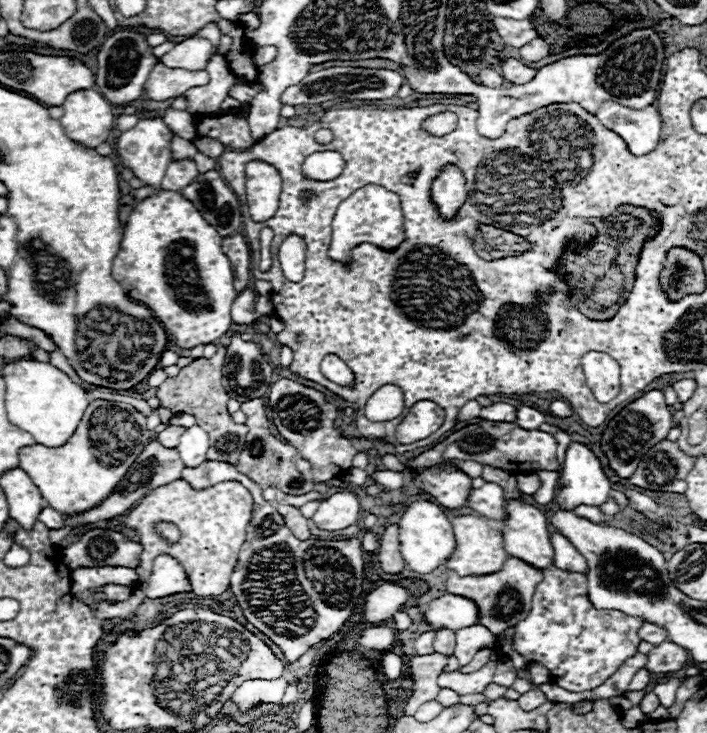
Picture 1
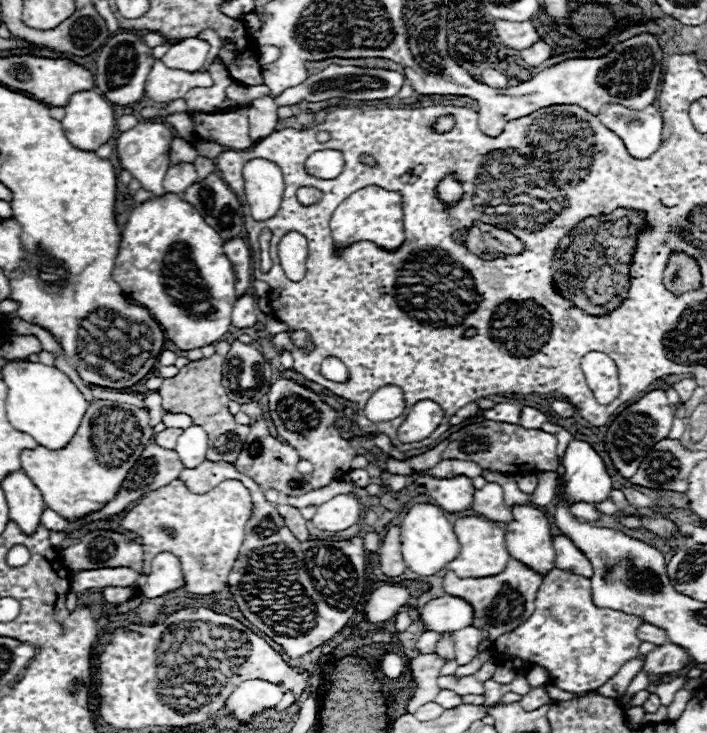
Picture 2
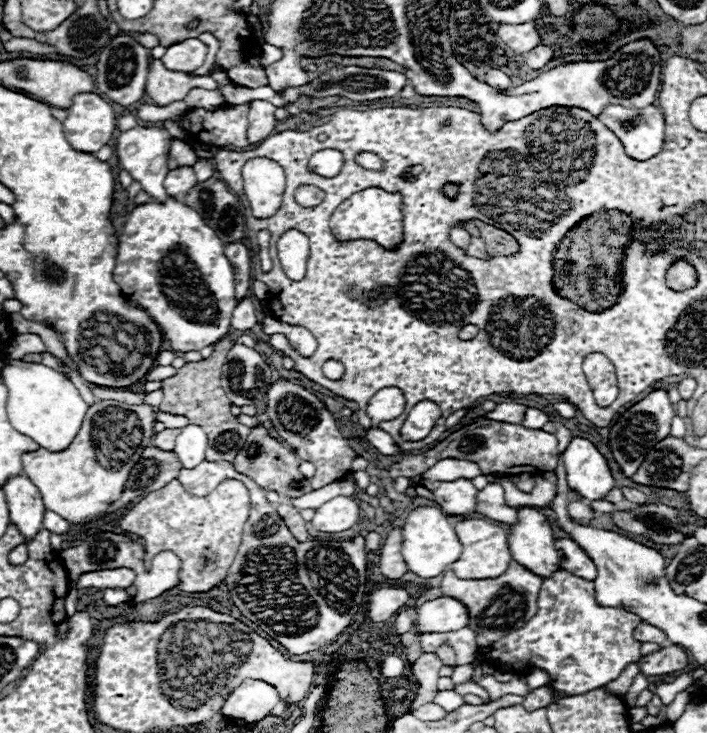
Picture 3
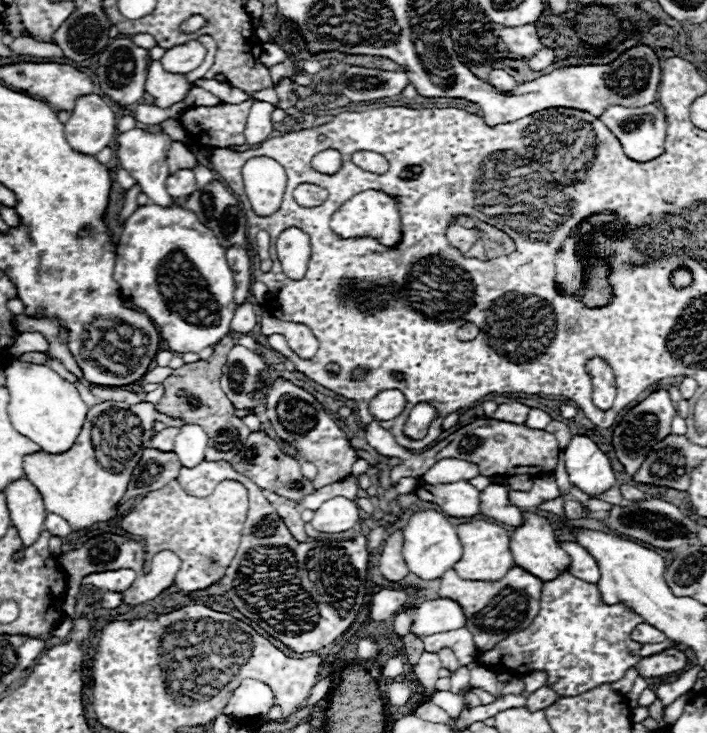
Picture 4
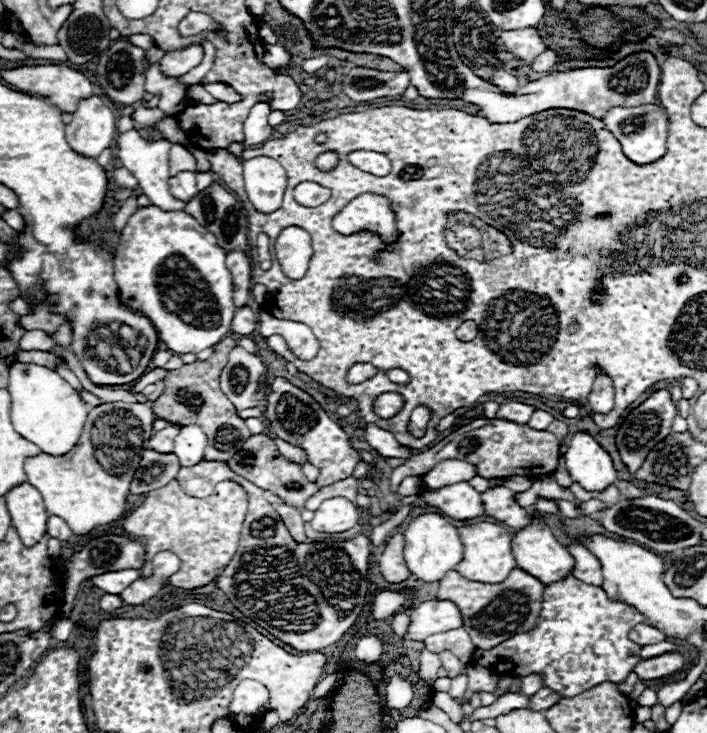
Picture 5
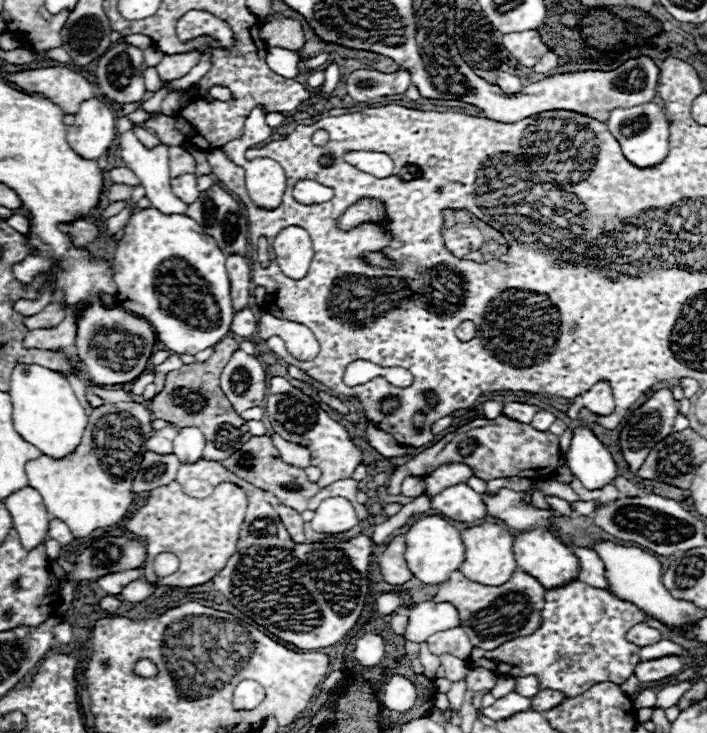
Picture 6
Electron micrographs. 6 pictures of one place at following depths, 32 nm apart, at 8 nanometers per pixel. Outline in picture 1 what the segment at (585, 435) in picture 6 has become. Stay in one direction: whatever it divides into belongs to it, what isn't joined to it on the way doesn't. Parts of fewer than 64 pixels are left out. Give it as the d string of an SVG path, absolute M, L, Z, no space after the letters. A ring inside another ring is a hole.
M570 442L558 482L558 504L566 510L572 510L576 504L600 506L610 498L610 490L610 480L594 452L586 444Z

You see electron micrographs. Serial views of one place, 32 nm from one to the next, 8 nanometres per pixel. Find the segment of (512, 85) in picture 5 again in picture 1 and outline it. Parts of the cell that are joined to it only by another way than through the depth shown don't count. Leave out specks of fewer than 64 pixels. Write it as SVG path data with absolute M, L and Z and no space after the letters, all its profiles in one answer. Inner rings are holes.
M482 70L480 74L478 74L478 82L480 84L484 84L484 86L504 86L504 78L500 76L500 72L496 72L496 70Z

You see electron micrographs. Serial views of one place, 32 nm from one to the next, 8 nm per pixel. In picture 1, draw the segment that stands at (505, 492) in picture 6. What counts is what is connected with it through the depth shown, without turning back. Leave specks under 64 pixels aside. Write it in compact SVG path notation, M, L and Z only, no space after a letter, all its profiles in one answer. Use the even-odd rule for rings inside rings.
M486 482L482 488L472 490L472 496L468 500L468 506L492 520L506 520L508 512L504 506L504 498L502 498L502 488L494 482Z

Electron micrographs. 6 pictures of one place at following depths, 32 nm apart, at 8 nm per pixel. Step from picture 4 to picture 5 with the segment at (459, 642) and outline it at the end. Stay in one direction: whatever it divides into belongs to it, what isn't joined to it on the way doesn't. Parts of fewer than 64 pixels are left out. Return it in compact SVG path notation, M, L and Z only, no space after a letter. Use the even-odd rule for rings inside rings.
M454 628L454 630L448 630L448 632L432 634L432 636L428 636L428 640L424 644L426 644L428 650L432 650L436 654L450 650L456 658L464 660L464 664L472 662L474 644L470 642L470 636L464 628Z

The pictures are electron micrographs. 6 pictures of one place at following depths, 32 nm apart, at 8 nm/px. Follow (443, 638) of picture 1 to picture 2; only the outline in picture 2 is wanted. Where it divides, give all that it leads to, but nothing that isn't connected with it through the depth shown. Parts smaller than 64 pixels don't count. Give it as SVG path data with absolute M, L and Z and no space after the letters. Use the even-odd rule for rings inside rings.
M448 638L440 640L438 646L436 646L436 654L438 654L440 658L444 658L446 662L454 660L454 646L452 646L452 640L448 640Z

